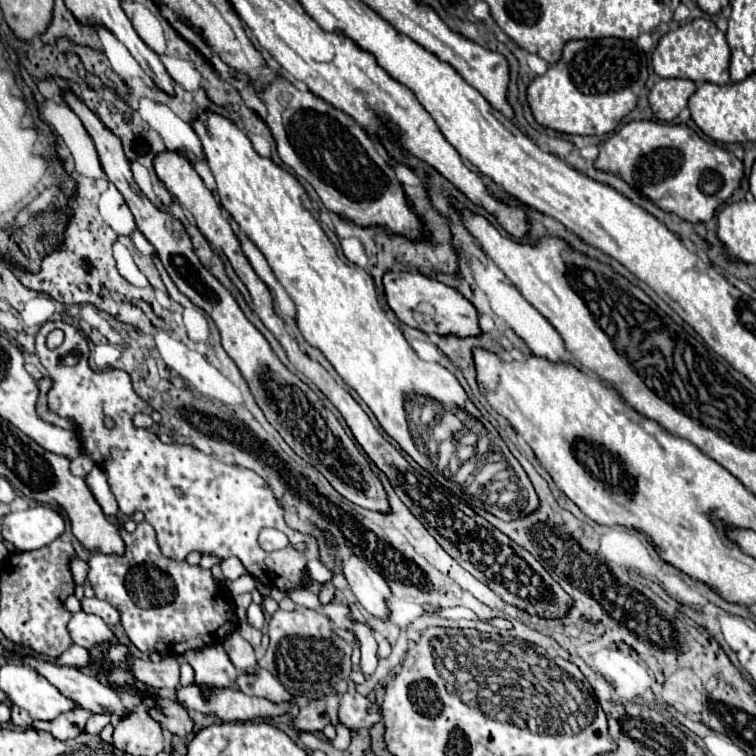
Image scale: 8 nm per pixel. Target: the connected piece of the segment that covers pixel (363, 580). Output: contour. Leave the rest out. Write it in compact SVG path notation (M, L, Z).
M340 547L338 557L344 567L344 577L352 589L354 597L358 599L358 603L374 617L386 621L388 611L390 611L388 599L392 595L388 583L376 571L372 571L366 565L366 561L358 559L350 549Z

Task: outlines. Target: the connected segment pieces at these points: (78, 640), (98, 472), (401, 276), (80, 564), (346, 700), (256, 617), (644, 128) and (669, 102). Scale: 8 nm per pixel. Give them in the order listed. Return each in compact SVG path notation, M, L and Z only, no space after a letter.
M78 611L72 615L68 623L68 631L70 631L72 641L86 649L112 643L116 639L112 629L98 615L88 615L84 611Z
M98 465L86 475L86 485L90 487L94 499L98 501L98 505L102 507L104 515L106 517L116 517L118 513L118 503L110 491L110 485L108 485L108 477L104 473L104 469L100 469Z
M394 269L384 273L382 285L384 285L386 303L396 313L396 317L408 327L420 329L424 333L438 333L438 335L446 335L446 333L454 333L458 337L480 335L478 311L454 287L424 277L422 273L412 273L412 271L408 273L408 271L394 271Z
M74 557L72 563L70 563L70 569L72 569L72 575L74 575L76 585L84 585L86 575L88 575L88 563L82 561L82 559L78 559L78 557Z
M356 691L344 693L340 697L338 717L348 729L372 727L380 717L376 713L368 713L368 707L370 707L370 701L364 695L360 695Z
M252 603L252 605L248 607L248 623L250 623L252 627L256 627L256 629L260 629L260 627L264 625L264 613L262 613L262 607L260 607L260 605Z
M630 121L622 129L600 141L598 149L600 155L594 163L596 169L622 175L634 189L646 195L654 205L658 205L664 211L676 213L690 223L710 221L714 217L716 207L720 207L724 201L732 197L732 193L740 185L740 179L744 177L744 163L740 159L736 159L730 151L718 147L716 143L704 141L704 137L700 137L694 129L690 129L684 123L672 125L656 121Z
M660 79L650 91L650 107L660 121L672 121L688 105L696 83L688 79Z

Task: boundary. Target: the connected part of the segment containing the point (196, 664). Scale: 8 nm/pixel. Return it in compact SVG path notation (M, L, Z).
M220 643L208 645L198 651L188 651L180 655L180 661L188 661L196 673L196 685L202 691L208 689L236 689L238 671L230 663L224 647Z

